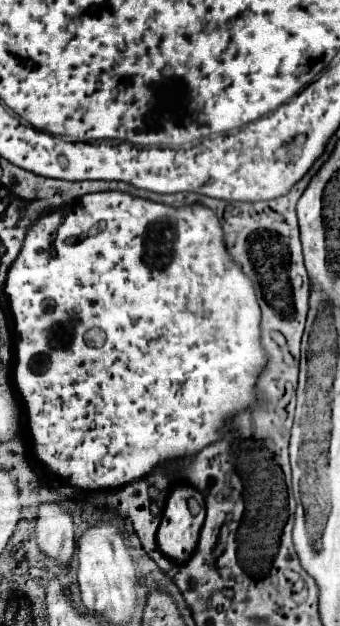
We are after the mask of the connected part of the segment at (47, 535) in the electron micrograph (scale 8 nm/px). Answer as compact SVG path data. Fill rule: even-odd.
M60 501L40 503L36 519L36 537L40 549L46 555L56 557L62 565L68 565L76 547L72 513Z

